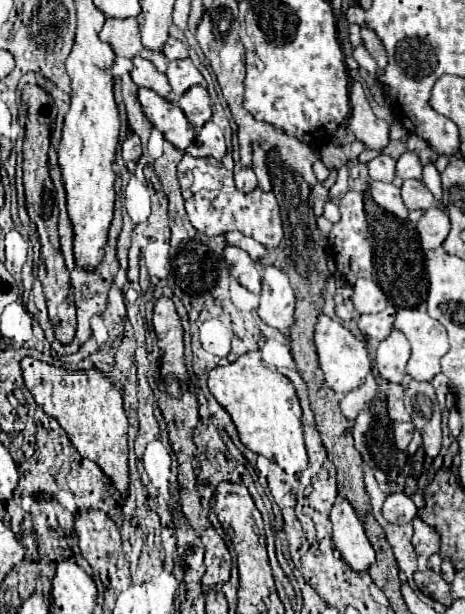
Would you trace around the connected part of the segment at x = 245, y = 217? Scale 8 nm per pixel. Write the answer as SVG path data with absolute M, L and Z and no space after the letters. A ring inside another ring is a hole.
M184 156L178 164L178 182L186 202L186 212L196 230L206 236L224 236L226 232L240 230L244 236L250 236L264 244L268 250L276 250L284 238L280 208L274 192L264 192L254 188L252 192L240 192L234 184L232 172L224 168L220 160L214 158L194 158Z

